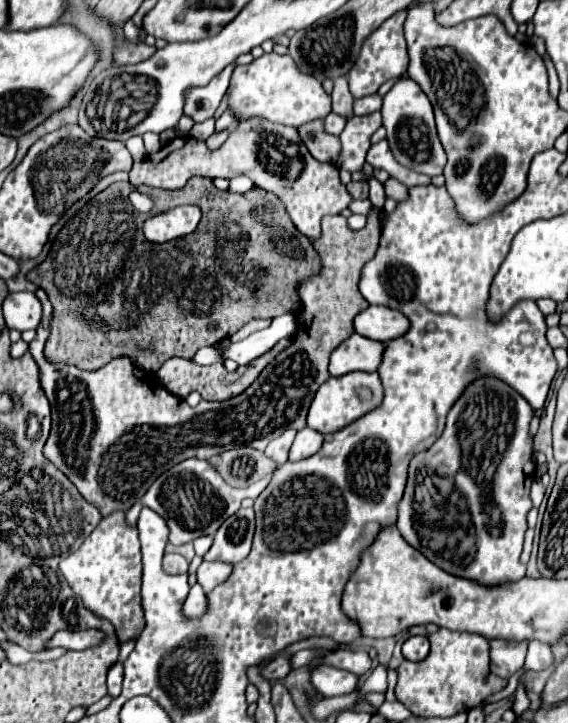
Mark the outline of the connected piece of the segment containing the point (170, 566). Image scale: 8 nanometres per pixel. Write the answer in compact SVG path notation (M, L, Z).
M177 553L165 555L165 557L163 557L163 571L169 573L169 575L187 573L187 565L189 565L189 563L187 563L181 555L177 555Z

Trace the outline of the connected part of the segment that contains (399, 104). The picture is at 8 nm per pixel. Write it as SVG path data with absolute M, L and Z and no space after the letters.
M401 77L391 87L391 91L383 97L381 115L383 115L383 127L387 129L387 143L393 151L393 157L403 167L409 167L409 169L429 175L429 177L443 173L447 155L445 155L445 149L441 147L439 135L435 129L433 107L429 103L429 99L423 95L421 87L413 79Z

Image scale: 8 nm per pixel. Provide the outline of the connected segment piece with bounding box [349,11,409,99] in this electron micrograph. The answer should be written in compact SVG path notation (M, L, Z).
M399 11L391 19L387 19L373 35L369 35L365 39L361 55L359 55L357 63L353 65L353 69L349 71L349 89L355 99L371 95L385 81L405 75L407 65L409 65L409 57L407 57L407 43L403 37L403 23L405 23L405 11Z

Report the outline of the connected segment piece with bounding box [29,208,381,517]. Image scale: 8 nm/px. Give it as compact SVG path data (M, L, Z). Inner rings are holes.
M373 208L367 225L359 231L349 229L345 217L325 217L321 221L323 235L313 241L313 247L321 255L323 269L317 277L299 285L303 309L293 343L265 367L243 395L223 403L201 401L197 407L189 407L183 399L165 391L155 375L141 375L127 355L109 361L95 373L49 363L43 355L43 345L49 339L53 305L47 293L39 289L37 297L43 303L43 319L29 351L39 365L41 387L51 403L53 415L51 435L43 449L45 457L107 517L113 511L127 511L139 503L161 473L183 459L197 457L203 447L205 459L229 447L247 445L265 449L267 443L285 429L303 429L317 387L331 377L327 369L331 351L355 333L353 319L369 307L357 289L357 281L361 279L361 269L373 259L379 247L379 213L380 209ZM83 433L91 433L85 443L81 443Z

